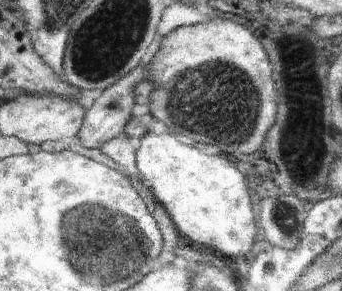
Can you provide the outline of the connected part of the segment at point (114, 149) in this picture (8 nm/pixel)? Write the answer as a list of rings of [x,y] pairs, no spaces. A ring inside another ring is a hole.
[[[121,133],[113,137],[111,141],[107,141],[105,145],[101,145],[99,150],[119,165],[119,172],[137,178],[143,187],[146,187],[147,184],[137,169],[135,156],[137,144],[138,142],[129,139],[125,133]]]

